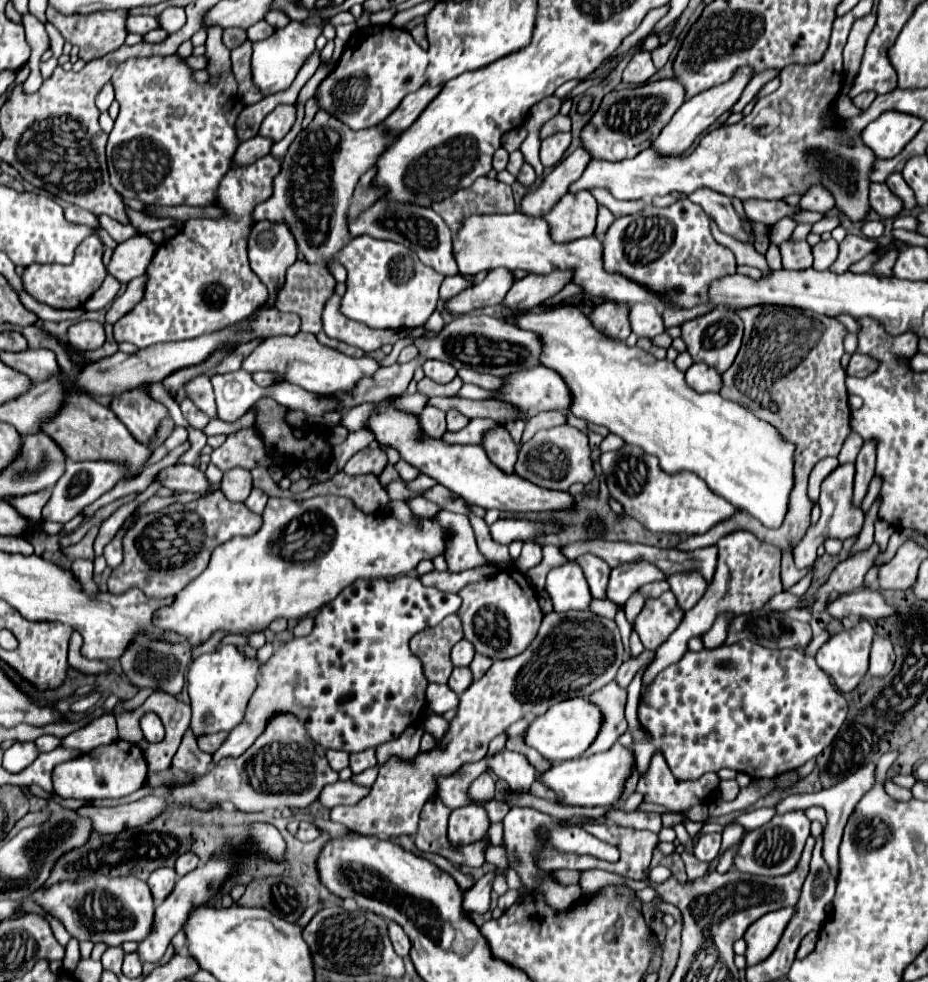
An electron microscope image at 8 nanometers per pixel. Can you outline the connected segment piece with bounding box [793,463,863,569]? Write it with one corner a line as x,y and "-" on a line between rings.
847,463
847,465
839,465
821,483
821,497
819,497
821,519
807,529
805,537
793,549
793,559
795,559
795,567
797,569
807,569
807,567
811,567
815,563
817,547
823,545
823,541
827,537
839,537
843,541
847,537
857,537
859,535
859,531
863,527
863,513
861,513
861,509
851,505
853,503
853,475
855,475
855,467
851,463

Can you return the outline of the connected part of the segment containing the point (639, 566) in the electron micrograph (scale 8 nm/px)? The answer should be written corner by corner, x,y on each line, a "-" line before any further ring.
633,561
633,563
627,563
627,565
617,565
615,569
611,569
611,579
609,579
609,587
607,587
607,597
609,601
613,601
619,611
615,616
615,623
621,631
621,637
623,637
623,646
625,651
629,654
629,635
631,635
631,623
627,621
624,605
625,601
629,599
629,595
639,589
641,585
645,583
651,583
651,581
661,581
661,579
667,579
665,573
651,565
649,561

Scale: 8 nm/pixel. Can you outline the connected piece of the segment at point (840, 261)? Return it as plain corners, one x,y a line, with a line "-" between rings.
847,235
841,245
839,245
839,257
835,259
835,263
829,267
829,271
833,273
843,273
849,269
849,265
857,263
859,259
863,259
865,255
869,255
875,249
875,241
859,237
859,235

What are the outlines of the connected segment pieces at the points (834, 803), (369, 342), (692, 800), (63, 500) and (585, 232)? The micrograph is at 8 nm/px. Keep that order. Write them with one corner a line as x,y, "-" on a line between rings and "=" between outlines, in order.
867,763
865,767
861,767
857,773
853,773
851,777
847,777
847,781
841,781
839,785
833,785
829,789
821,789
817,793
799,793
799,795
789,795
787,799
783,799
775,809
777,813
787,813
787,811
793,810
806,810
812,805
819,805
827,811
827,829
823,833
825,837
825,849
823,849
823,859
827,861
827,865
831,865
831,873
839,875
839,867
837,867
837,859
839,859
839,837
843,835
843,827
849,819
849,815
853,813
855,805
859,803
859,799
875,785
875,767
877,763
=
333,295
323,309
323,331
343,343
355,345
365,353
379,349
381,345
395,345
397,339
405,337
405,331
393,329
371,329
359,321
351,321
339,313
339,295
=
657,751
651,759
651,767
645,777
639,779
637,791
645,795
647,803
659,803
675,813
683,813
693,805
711,803
717,795
719,777
705,773
695,781
679,781
669,771
665,757
=
69,461
65,475
53,487
53,495
51,495
49,503
43,507
43,519
59,521
59,523
71,521
87,505
97,501
103,493
111,491
117,485
117,481
125,475
125,471
127,471
127,467
121,463
115,463
115,461
=
589,191
567,193
545,215
551,225
551,237
559,243
569,243
581,237
589,237
595,231
597,201

